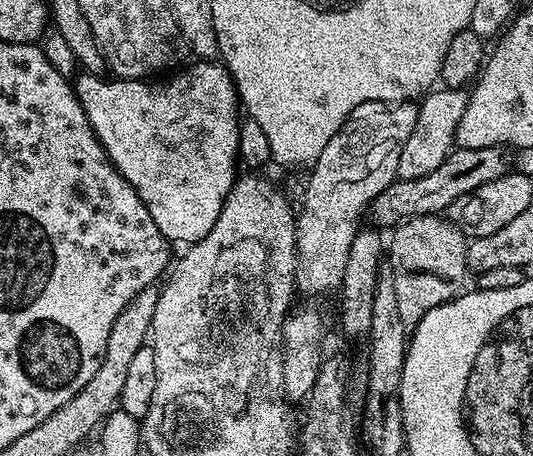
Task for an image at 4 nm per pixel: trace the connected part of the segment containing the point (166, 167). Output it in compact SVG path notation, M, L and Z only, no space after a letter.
M201 59L191 63L195 64L189 65L184 72L168 75L167 81L163 78L154 82L146 79L107 80L90 74L76 75L73 80L75 96L89 118L89 126L93 126L101 146L111 159L111 165L125 178L125 182L129 182L129 186L133 186L133 190L137 190L141 202L145 202L145 210L149 210L149 218L157 222L157 230L161 230L164 238L182 246L190 246L205 238L221 214L225 198L237 179L235 164L237 168L241 123L239 93L226 64Z

